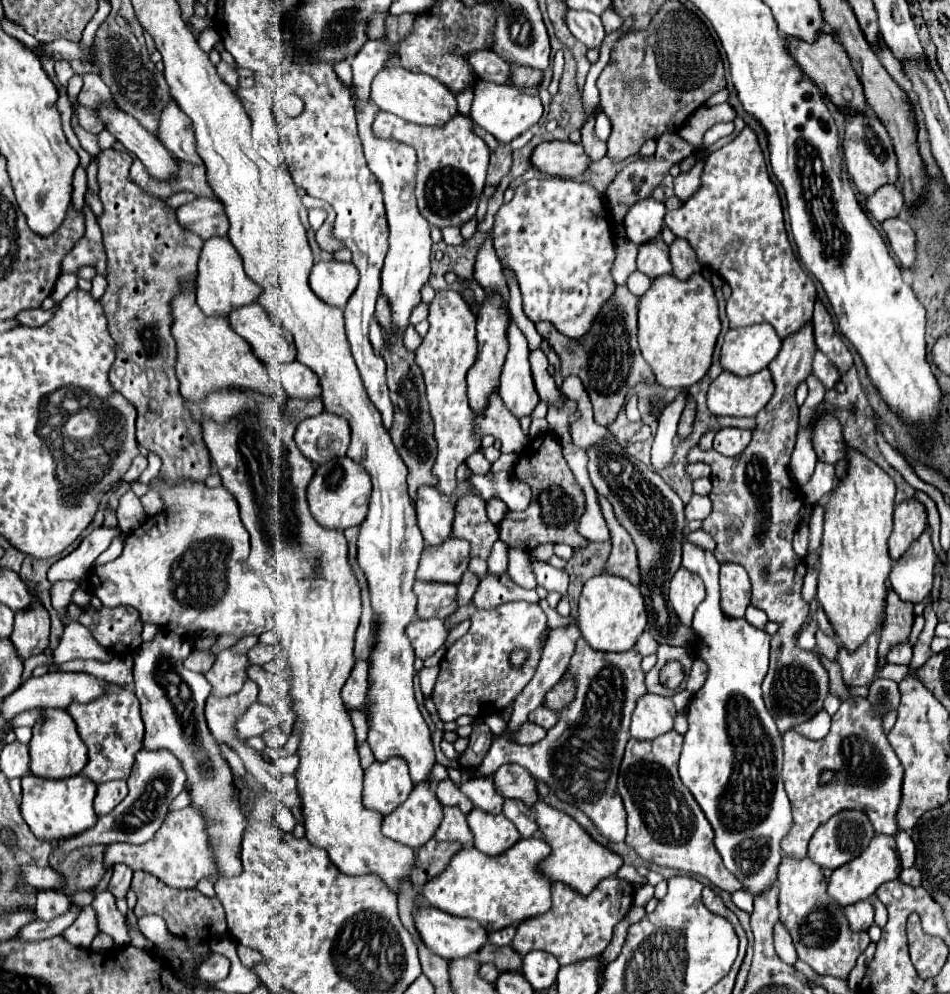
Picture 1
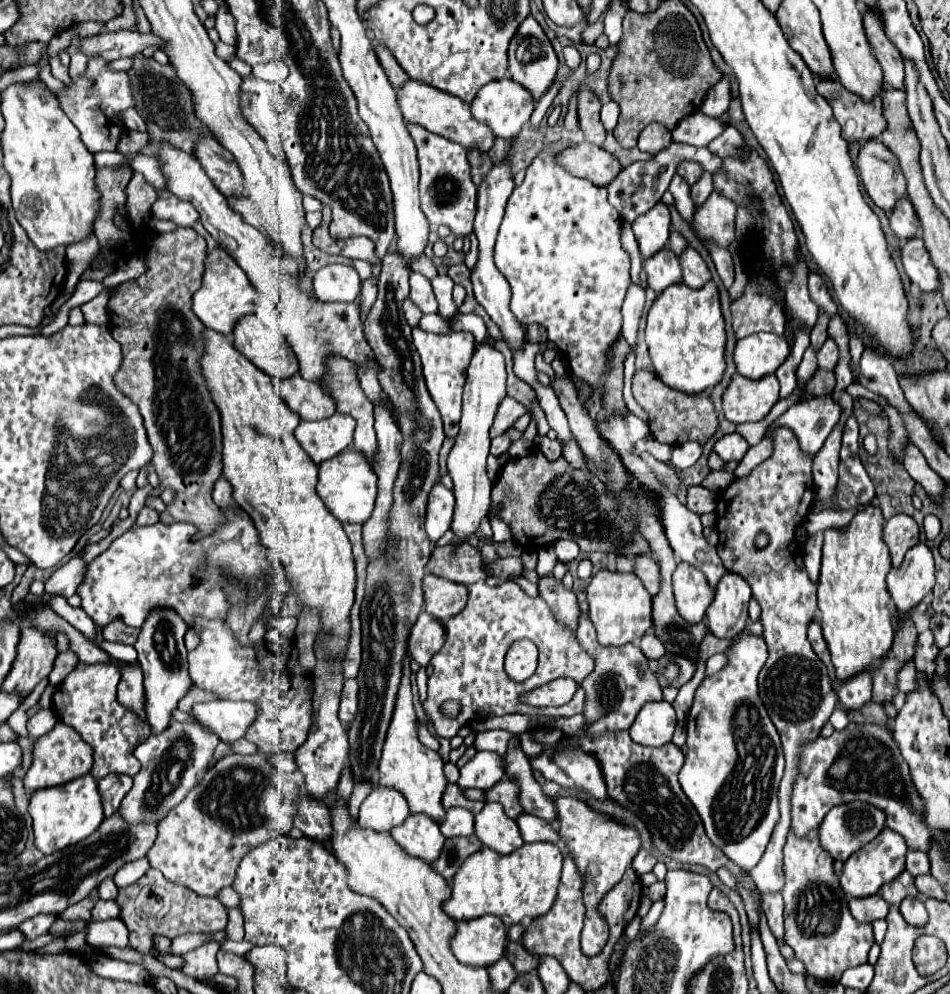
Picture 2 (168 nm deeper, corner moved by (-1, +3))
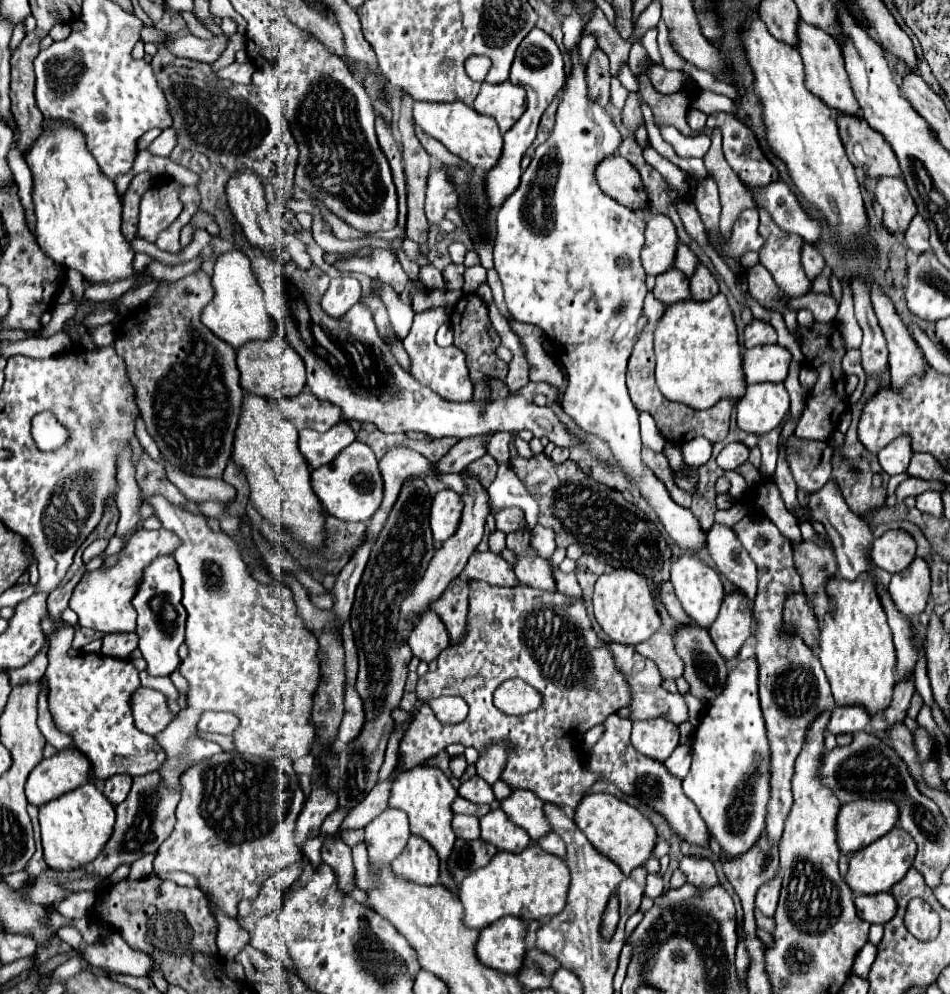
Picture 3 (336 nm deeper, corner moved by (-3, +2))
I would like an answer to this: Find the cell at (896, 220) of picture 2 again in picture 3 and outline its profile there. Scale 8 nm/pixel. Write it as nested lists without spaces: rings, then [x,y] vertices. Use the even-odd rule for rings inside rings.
[[[916,215],[906,231],[906,245],[908,249],[914,253],[914,255],[922,255],[930,249],[930,243],[928,243],[928,227],[926,227],[926,221]]]

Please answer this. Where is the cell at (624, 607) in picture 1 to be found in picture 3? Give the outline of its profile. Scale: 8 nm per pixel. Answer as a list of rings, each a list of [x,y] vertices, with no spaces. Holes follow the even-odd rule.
[[[614,569],[610,573],[604,573],[596,581],[594,615],[600,627],[604,629],[604,633],[614,643],[624,643],[624,645],[638,645],[646,641],[662,625],[662,619],[656,609],[652,589],[648,587],[646,577],[638,575],[632,569]]]

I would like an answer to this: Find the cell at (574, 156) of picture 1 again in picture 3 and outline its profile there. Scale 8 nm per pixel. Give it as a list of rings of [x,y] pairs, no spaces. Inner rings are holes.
[[[620,155],[604,159],[596,167],[598,185],[606,195],[628,209],[644,209],[648,205],[648,193],[642,185],[640,173]]]

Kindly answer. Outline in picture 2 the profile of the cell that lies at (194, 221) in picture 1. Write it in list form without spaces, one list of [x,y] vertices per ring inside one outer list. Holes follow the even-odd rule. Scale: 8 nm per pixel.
[[[168,190],[160,192],[160,198],[152,206],[152,214],[156,218],[172,220],[176,226],[182,226],[182,228],[192,228],[200,220],[198,210],[190,202],[178,200]]]

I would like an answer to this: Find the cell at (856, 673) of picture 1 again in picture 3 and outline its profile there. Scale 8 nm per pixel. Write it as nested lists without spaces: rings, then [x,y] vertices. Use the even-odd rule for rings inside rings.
[[[838,707],[832,711],[828,733],[842,735],[852,731],[864,731],[868,723],[870,723],[870,717],[862,707]]]

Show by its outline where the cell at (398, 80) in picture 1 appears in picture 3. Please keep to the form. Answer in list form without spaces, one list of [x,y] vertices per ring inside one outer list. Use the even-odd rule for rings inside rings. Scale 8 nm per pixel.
[[[416,101],[414,103],[414,121],[430,137],[438,139],[450,153],[454,153],[456,157],[460,157],[462,161],[466,161],[472,167],[490,171],[502,155],[502,133],[498,131],[496,121],[488,115],[476,113],[472,107],[468,107],[464,103]]]

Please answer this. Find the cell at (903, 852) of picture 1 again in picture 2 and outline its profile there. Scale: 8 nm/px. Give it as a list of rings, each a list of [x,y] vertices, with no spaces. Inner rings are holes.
[[[908,850],[908,854],[906,854],[906,870],[912,876],[928,874],[930,872],[930,862],[928,862],[926,852],[922,852],[922,850]]]

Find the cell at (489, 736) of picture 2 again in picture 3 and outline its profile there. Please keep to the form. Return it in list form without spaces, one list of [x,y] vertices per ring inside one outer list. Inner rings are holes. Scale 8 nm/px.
[[[496,745],[488,751],[486,757],[480,757],[478,763],[476,763],[476,773],[478,777],[482,777],[486,783],[494,783],[498,781],[500,773],[502,773],[502,765],[506,763],[508,759],[508,749],[504,749],[504,745]]]

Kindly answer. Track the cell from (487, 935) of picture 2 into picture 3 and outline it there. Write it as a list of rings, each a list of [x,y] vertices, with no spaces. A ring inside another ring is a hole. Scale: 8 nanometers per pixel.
[[[502,917],[490,927],[480,931],[480,939],[476,945],[478,959],[496,971],[516,975],[524,967],[526,957],[526,923],[514,917]]]

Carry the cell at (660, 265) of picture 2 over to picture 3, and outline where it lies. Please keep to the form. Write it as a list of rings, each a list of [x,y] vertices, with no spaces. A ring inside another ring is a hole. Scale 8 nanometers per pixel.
[[[672,267],[670,271],[662,273],[656,277],[656,287],[654,287],[654,297],[662,301],[664,305],[674,305],[678,301],[690,299],[690,281],[682,271]]]

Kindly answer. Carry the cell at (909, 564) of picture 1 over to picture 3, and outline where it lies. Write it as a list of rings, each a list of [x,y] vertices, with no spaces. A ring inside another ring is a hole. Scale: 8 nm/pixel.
[[[914,559],[910,567],[890,579],[890,597],[898,611],[914,617],[926,609],[930,597],[930,569],[924,559]]]

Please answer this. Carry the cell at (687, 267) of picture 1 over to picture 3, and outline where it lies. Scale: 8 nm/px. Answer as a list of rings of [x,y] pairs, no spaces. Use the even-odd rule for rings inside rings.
[[[702,263],[698,265],[694,277],[690,279],[690,291],[692,291],[694,301],[708,301],[720,291],[714,275]]]

